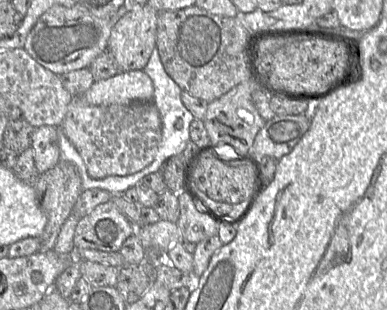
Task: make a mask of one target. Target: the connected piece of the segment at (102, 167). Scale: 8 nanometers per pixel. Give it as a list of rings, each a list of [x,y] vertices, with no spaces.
[[[73,98],[60,128],[83,158],[93,179],[126,176],[142,170],[154,160],[162,137],[161,117],[153,101],[90,105],[81,98]]]

